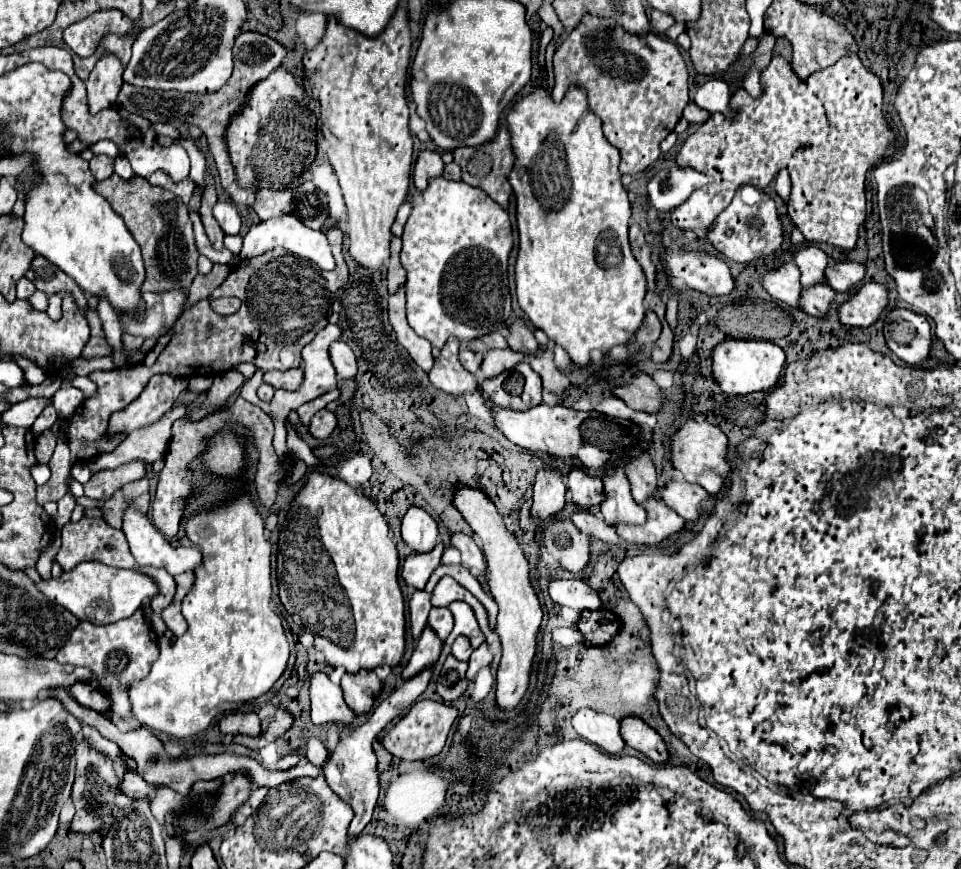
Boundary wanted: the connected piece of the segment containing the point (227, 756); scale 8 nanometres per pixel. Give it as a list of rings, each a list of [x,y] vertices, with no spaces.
[[[48,691],[48,695],[52,699],[60,699],[60,703],[64,703],[64,709],[72,715],[76,715],[76,719],[80,719],[80,723],[86,723],[90,727],[96,727],[100,731],[102,737],[114,741],[132,761],[136,761],[136,771],[140,773],[140,777],[152,785],[166,785],[174,791],[178,791],[180,795],[188,795],[192,783],[200,781],[200,779],[216,779],[216,777],[222,777],[226,773],[234,773],[234,771],[242,771],[246,769],[252,777],[252,781],[256,785],[264,785],[264,787],[278,787],[286,781],[292,781],[292,779],[298,779],[298,777],[318,777],[318,769],[310,763],[306,765],[296,765],[292,769],[286,769],[286,771],[270,771],[270,769],[264,769],[254,757],[248,757],[248,755],[236,755],[236,753],[216,753],[216,755],[196,755],[196,757],[172,757],[168,755],[168,751],[164,749],[162,741],[152,735],[148,729],[136,729],[136,731],[120,731],[116,727],[114,721],[110,721],[106,715],[100,715],[98,711],[90,711],[88,707],[80,705],[74,701],[74,697],[68,695],[68,691]]]

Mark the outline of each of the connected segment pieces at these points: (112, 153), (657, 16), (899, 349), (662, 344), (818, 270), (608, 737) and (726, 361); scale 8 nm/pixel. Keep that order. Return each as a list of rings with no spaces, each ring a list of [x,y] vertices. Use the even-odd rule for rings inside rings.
[[[98,141],[98,143],[90,145],[90,151],[92,151],[94,155],[108,155],[108,157],[112,157],[112,159],[120,155],[120,147],[116,147],[116,145],[110,143],[110,141]]]
[[[652,11],[650,23],[652,23],[652,29],[654,29],[656,33],[664,33],[670,25],[674,25],[674,19],[672,19],[670,15],[662,13],[662,11]]]
[[[910,309],[890,311],[886,317],[886,325],[884,325],[884,337],[886,337],[886,343],[892,349],[892,353],[896,353],[904,363],[908,363],[912,367],[920,367],[924,361],[930,359],[932,331],[930,331],[930,323],[924,315],[918,315]],[[892,319],[904,319],[906,323],[910,323],[916,329],[916,337],[908,345],[900,345],[892,339]]]
[[[664,323],[662,335],[660,335],[660,339],[656,341],[656,347],[654,347],[654,351],[652,351],[652,359],[654,359],[656,363],[666,363],[666,361],[670,361],[670,357],[672,357],[672,345],[674,345],[674,333],[672,333],[672,329]]]
[[[802,245],[794,255],[796,265],[800,267],[800,283],[802,287],[814,287],[816,283],[826,283],[824,271],[828,267],[828,255],[814,247],[814,245]]]
[[[580,709],[572,717],[572,725],[582,739],[598,745],[610,755],[618,755],[626,749],[624,739],[620,735],[620,721],[612,715],[596,713],[594,709]]]
[[[726,341],[718,345],[712,353],[714,379],[728,395],[744,395],[776,387],[784,365],[786,365],[786,353],[776,343],[770,341]]]

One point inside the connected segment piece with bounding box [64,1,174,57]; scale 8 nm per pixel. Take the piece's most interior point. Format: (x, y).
(83, 38)

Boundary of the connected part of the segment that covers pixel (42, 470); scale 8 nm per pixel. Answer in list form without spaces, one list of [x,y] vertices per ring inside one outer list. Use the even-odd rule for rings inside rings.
[[[36,464],[31,469],[31,474],[38,486],[45,484],[51,477],[51,471],[47,464]]]

